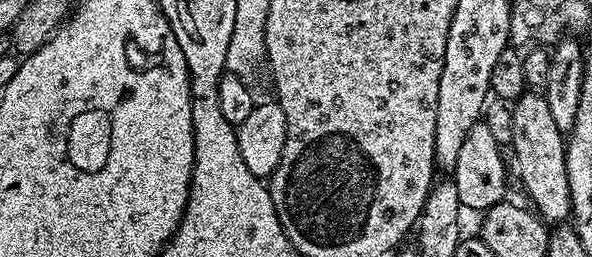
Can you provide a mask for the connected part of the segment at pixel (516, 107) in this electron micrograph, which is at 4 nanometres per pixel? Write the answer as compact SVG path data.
M526 90L512 104L512 109L511 150L513 159L517 162L517 177L521 181L521 187L529 194L528 202L532 210L550 224L560 224L570 218L573 210L571 185L567 181L566 136L551 118L551 108L547 106L544 94L536 90Z

